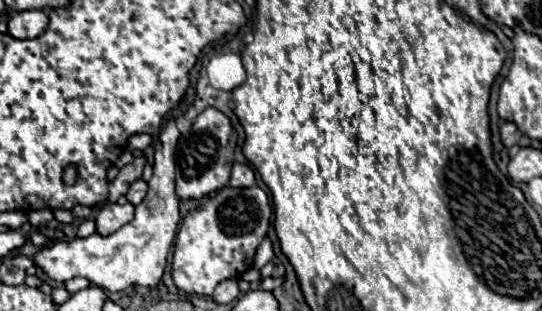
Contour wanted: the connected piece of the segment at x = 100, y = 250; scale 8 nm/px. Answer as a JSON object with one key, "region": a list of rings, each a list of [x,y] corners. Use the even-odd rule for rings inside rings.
{"region":[[[169,119],[155,145],[153,177],[149,181],[149,191],[145,199],[135,207],[135,219],[115,233],[103,237],[93,233],[85,239],[75,237],[73,241],[57,241],[39,249],[31,259],[45,275],[53,281],[67,281],[73,277],[85,277],[87,281],[109,289],[123,291],[131,285],[155,287],[165,271],[167,253],[173,245],[177,225],[179,225],[179,199],[175,195],[175,147],[179,139],[179,129],[173,119]]]}

